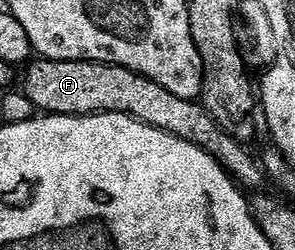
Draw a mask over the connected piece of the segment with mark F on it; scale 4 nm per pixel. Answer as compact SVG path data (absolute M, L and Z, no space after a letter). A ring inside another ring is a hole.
M40 58L24 72L22 92L36 105L37 111L45 115L65 114L81 118L87 114L129 114L142 124L150 124L202 148L202 152L214 156L214 160L218 160L218 164L222 164L245 191L260 192L269 185L261 159L256 154L252 155L245 143L226 133L214 116L206 112L203 104L182 100L182 96L174 96L174 92L162 88L162 84L154 84L154 80L146 80L146 76L130 72L130 68L90 60Z

